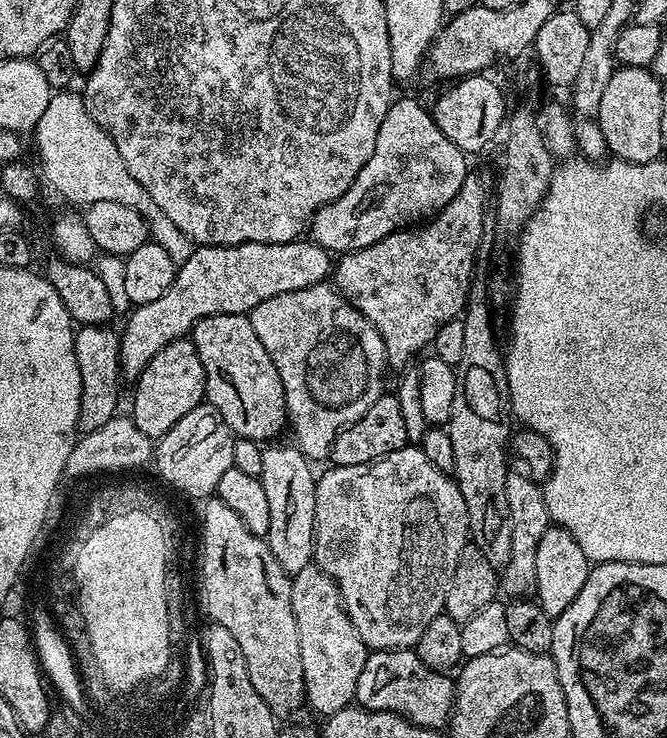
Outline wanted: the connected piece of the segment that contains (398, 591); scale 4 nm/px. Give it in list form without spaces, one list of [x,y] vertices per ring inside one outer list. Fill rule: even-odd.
[[[405,446],[394,450],[389,456],[375,460],[373,464],[359,464],[358,466],[328,466],[323,473],[319,473],[316,482],[316,497],[314,498],[314,564],[340,586],[340,601],[344,603],[346,614],[358,630],[358,638],[370,650],[385,648],[415,649],[418,638],[426,626],[434,618],[442,615],[446,602],[446,590],[450,590],[450,578],[454,578],[454,566],[458,566],[458,554],[470,543],[468,531],[468,515],[466,514],[466,498],[462,498],[462,490],[455,479],[445,469],[434,466],[426,458],[426,454],[418,446]]]

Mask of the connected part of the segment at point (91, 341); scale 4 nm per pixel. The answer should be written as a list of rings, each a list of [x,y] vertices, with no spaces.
[[[86,324],[77,327],[72,338],[74,354],[78,362],[78,374],[82,378],[82,398],[80,399],[78,422],[76,423],[77,429],[81,433],[98,430],[98,426],[106,426],[106,422],[110,422],[118,412],[116,403],[120,400],[120,379],[122,376],[120,371],[120,337],[115,331],[112,333],[110,329],[111,327],[99,324]]]

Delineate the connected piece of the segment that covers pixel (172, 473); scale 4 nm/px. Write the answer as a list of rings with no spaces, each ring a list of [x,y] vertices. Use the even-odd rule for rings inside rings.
[[[201,402],[190,414],[182,414],[166,435],[160,437],[154,448],[156,472],[173,491],[184,489],[186,498],[211,497],[222,474],[233,467],[237,439],[236,433],[226,426],[222,414],[218,414],[212,404]]]

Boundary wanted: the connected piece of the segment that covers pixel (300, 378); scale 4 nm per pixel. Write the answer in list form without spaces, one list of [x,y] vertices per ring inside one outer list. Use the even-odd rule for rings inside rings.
[[[315,284],[313,288],[283,292],[274,298],[266,298],[266,302],[262,302],[257,308],[253,308],[250,313],[254,334],[258,334],[262,346],[266,346],[266,354],[270,354],[270,358],[278,370],[278,378],[282,378],[284,401],[288,407],[287,423],[290,425],[290,432],[292,428],[293,434],[296,435],[296,440],[294,439],[295,447],[299,448],[302,455],[308,457],[309,461],[312,462],[317,462],[316,460],[322,459],[323,456],[325,459],[331,453],[334,438],[338,438],[340,431],[349,428],[354,422],[358,422],[358,418],[362,418],[362,414],[366,414],[366,410],[370,410],[370,406],[374,406],[376,399],[385,391],[386,357],[384,354],[384,339],[380,337],[376,327],[357,308],[351,307],[339,291],[329,288],[324,284]]]

